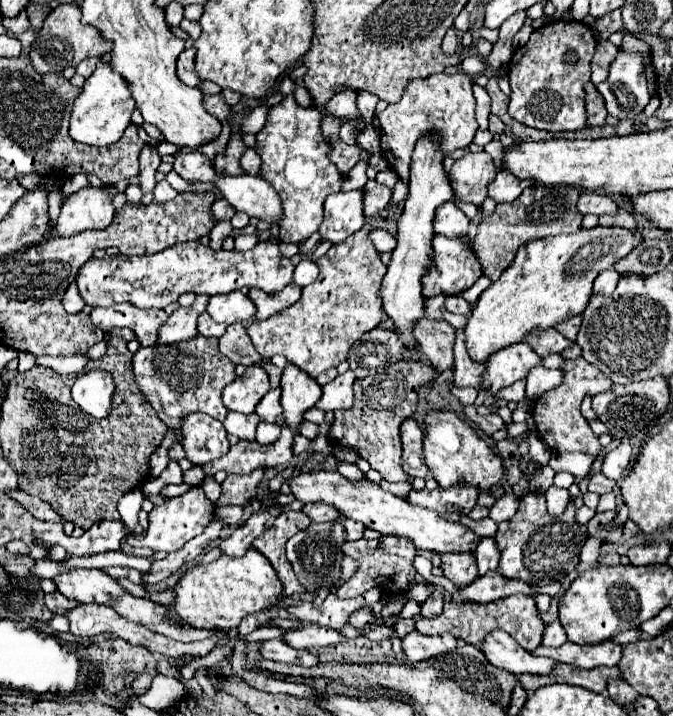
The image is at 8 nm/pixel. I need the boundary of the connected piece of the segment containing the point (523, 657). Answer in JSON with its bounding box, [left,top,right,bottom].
[481,629,555,675]

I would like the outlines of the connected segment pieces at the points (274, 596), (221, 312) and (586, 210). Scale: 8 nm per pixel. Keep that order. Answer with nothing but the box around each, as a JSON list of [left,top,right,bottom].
[[175,549,283,631],[207,291,255,325],[577,193,619,217]]

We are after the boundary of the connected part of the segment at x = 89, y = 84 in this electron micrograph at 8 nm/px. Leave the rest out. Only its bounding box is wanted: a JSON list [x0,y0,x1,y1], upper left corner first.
[69,59,135,145]

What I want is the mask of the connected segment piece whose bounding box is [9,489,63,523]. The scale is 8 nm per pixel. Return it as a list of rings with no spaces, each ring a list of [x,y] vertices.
[[[15,489],[15,491],[11,491],[9,495],[11,495],[15,501],[19,501],[35,519],[53,521],[53,523],[61,523],[61,521],[63,521],[63,517],[59,517],[59,513],[55,513],[55,511],[51,509],[51,505],[45,503],[45,501],[41,501],[39,497],[27,495],[27,493],[21,491],[21,489]]]

